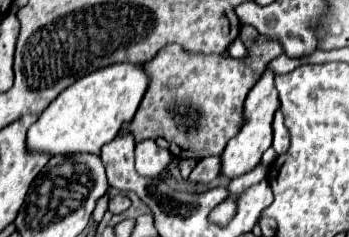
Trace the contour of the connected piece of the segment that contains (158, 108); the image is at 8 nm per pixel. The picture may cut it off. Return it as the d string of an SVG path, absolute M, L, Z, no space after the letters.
M269 38L245 42L245 46L249 50L247 60L231 56L193 56L177 44L159 50L153 60L143 64L143 70L149 76L149 86L137 114L125 124L127 130L135 134L135 140L155 140L157 136L163 136L175 158L201 160L205 156L221 154L229 138L241 128L245 96L265 66L283 52L281 46L269 42Z

